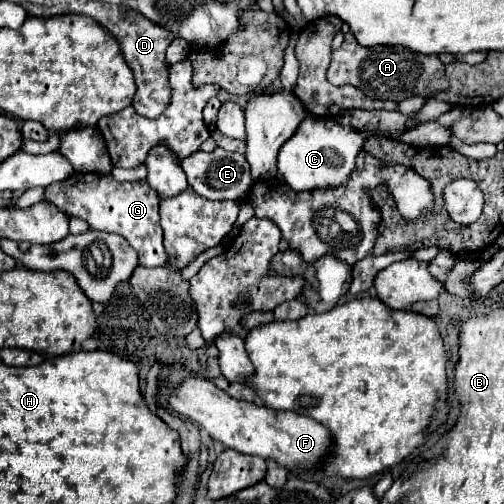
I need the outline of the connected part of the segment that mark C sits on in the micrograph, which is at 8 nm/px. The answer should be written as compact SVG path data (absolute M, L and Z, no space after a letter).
M307 116L293 138L285 142L279 150L277 158L277 172L279 178L285 180L293 190L315 190L325 186L339 186L345 182L349 172L355 166L355 156L363 148L363 142L371 134L357 132L353 128L341 126L335 118L321 118L321 116Z

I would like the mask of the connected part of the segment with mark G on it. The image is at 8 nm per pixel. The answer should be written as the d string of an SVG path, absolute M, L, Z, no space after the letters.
M73 174L65 182L47 186L43 198L67 214L85 220L93 230L123 236L137 250L141 266L155 268L167 264L167 254L163 250L163 230L159 224L159 194L147 184L147 180L121 184L111 174Z

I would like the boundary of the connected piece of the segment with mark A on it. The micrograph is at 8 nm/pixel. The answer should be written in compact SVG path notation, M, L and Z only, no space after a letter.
M345 34L345 42L341 48L333 50L331 66L327 70L327 80L331 84L353 84L357 88L375 88L375 96L383 100L403 100L413 94L423 94L431 98L433 90L445 88L445 66L437 54L419 54L405 46L361 46L355 36Z

